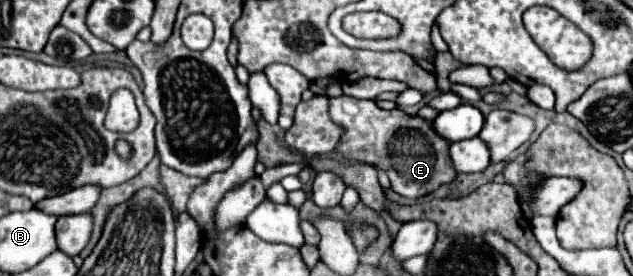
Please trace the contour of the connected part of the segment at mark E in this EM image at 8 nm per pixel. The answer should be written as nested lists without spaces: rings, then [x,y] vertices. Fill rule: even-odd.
[[[347,95],[329,99],[329,115],[333,123],[343,127],[343,135],[335,151],[347,159],[385,171],[391,181],[391,189],[401,197],[419,199],[455,181],[457,171],[449,157],[451,141],[437,135],[433,121],[425,121],[417,115],[409,117],[403,111],[389,113],[379,109],[375,101],[359,101]]]

